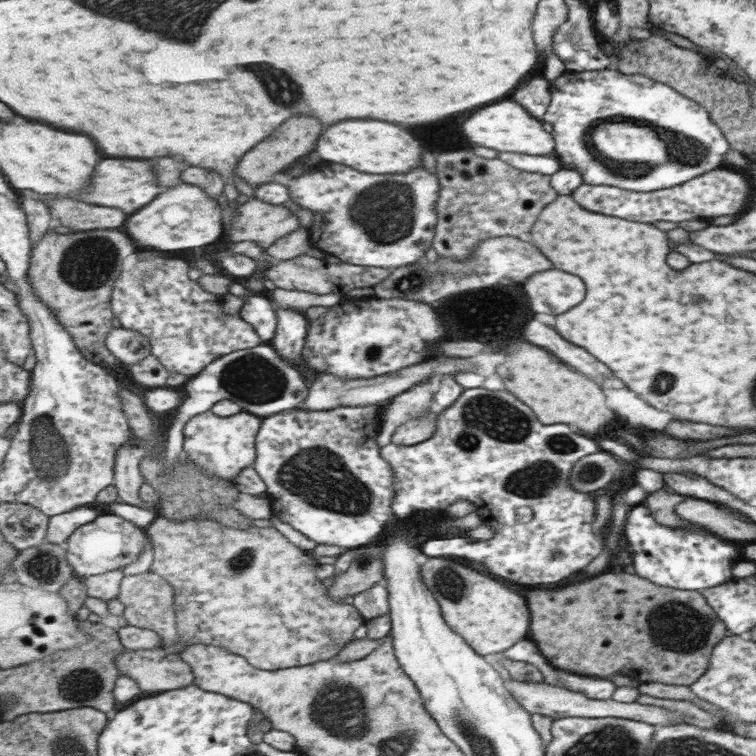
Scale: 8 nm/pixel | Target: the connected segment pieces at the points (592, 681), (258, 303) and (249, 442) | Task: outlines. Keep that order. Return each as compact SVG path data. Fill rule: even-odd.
M559 669L555 672L558 673L558 680L562 684L566 684L566 688L571 691L581 692L582 694L587 695L589 699L598 699L598 700L608 700L612 698L612 694L617 689L617 686L609 678L592 677L588 675L578 675L576 673L566 673L565 671L560 671Z
M254 295L250 297L241 316L257 328L265 343L274 340L277 331L277 316L272 298Z
M213 410L205 412L192 418L186 425L185 450L206 474L234 482L245 468L257 462L257 440L263 424L260 416L246 410L228 417L218 416Z

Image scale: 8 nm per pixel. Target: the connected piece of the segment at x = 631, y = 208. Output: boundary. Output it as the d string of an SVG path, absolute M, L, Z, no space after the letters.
M714 170L705 172L706 176L688 180L673 188L652 191L634 192L606 185L588 185L583 183L572 194L574 200L590 212L615 216L637 223L652 223L658 220L666 222L684 222L696 218L712 219L714 216L738 216L750 198L752 186L744 180L744 176L730 170Z

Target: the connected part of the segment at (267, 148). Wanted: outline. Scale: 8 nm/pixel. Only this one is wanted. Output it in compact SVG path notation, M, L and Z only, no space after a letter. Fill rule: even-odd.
M294 116L294 120L290 120L290 124L282 124L282 128L278 128L278 132L274 132L274 136L270 136L270 140L264 140L262 144L258 144L258 148L254 148L254 152L250 152L250 156L246 156L246 160L242 160L238 172L242 178L246 178L246 182L254 182L253 185L268 184L274 181L274 176L278 172L282 172L282 168L294 164L298 158L306 156L304 152L310 152L318 140L322 132L322 124L318 118L312 116Z

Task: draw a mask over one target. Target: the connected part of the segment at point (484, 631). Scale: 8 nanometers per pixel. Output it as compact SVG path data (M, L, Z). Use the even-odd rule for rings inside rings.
M445 557L426 559L422 565L422 576L440 602L441 612L449 628L456 633L462 632L462 636L466 636L464 640L482 657L504 653L504 650L528 636L528 630L532 628L528 604L524 596L512 592L504 584Z

